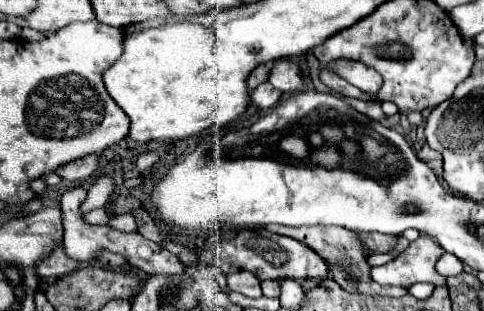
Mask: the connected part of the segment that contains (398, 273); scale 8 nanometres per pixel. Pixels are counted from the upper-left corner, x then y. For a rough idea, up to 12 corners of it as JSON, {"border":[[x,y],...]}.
{"border":[[419,237],[399,259],[373,267],[381,285],[411,287],[419,281],[445,285],[435,263],[445,251]]}

